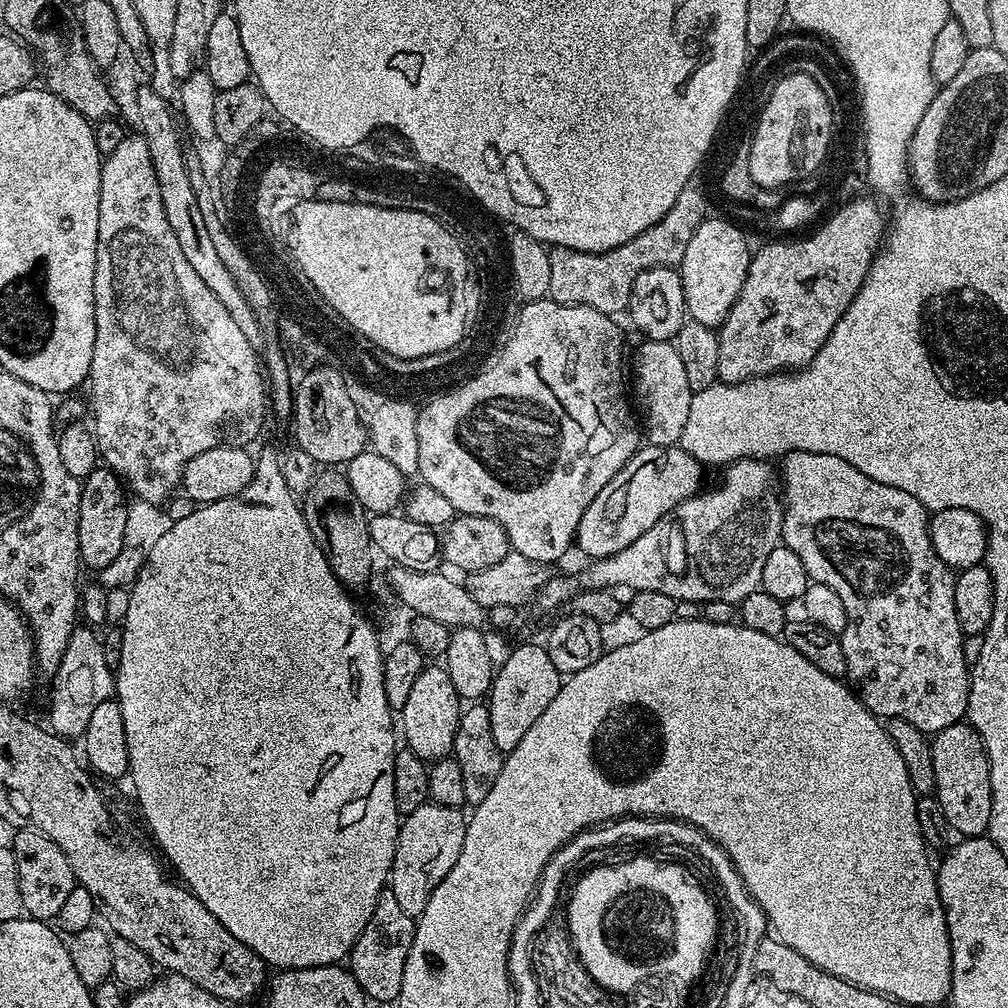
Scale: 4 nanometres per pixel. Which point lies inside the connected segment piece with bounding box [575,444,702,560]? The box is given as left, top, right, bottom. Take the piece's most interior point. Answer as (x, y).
(656, 480)

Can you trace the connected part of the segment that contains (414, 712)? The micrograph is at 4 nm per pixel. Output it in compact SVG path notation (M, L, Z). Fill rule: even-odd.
M425 666L422 674L418 674L418 678L414 681L414 687L410 689L410 695L406 698L406 706L399 713L398 720L404 723L404 736L402 732L402 740L406 743L407 751L416 755L419 760L425 762L435 762L445 759L451 753L452 743L454 742L454 734L458 730L458 718L462 711L462 701L460 696L454 690L454 682L450 682L450 674L442 666Z

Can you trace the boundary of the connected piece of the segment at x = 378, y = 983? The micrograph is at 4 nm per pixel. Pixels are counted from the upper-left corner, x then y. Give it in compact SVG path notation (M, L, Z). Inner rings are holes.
M389 890L381 892L374 906L374 914L370 914L370 922L366 922L366 930L362 930L350 953L351 974L358 982L358 986L362 986L369 1001L377 1000L380 1004L391 1005L400 997L402 970L406 970L406 958L414 942L415 929L414 917L406 914L398 906L394 894Z

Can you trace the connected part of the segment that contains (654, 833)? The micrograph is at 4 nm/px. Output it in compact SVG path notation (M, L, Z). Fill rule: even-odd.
M624 818L619 822L608 822L603 826L593 827L591 830L585 830L579 836L568 841L559 852L553 856L552 861L544 868L544 874L540 878L539 885L534 893L534 899L529 903L525 913L520 918L520 923L516 925L516 933L512 935L512 944L528 944L530 934L538 928L536 926L536 918L532 916L546 916L546 912L556 912L556 908L552 908L552 900L554 900L554 892L558 886L558 880L562 876L562 872L568 868L568 864L572 860L576 862L596 862L596 860L606 860L606 858L614 858L616 854L624 856L624 836L628 838L628 844L634 844L634 838L646 836L646 838L658 838L664 836L666 842L674 840L674 842L692 842L696 848L700 848L700 852L714 864L716 872L720 874L728 896L732 896L740 922L748 924L748 926L766 926L764 912L756 903L753 902L752 897L749 896L748 891L744 888L744 883L740 881L740 875L737 874L736 868L729 862L728 856L723 850L712 840L708 839L703 832L683 823L670 820L667 818Z

